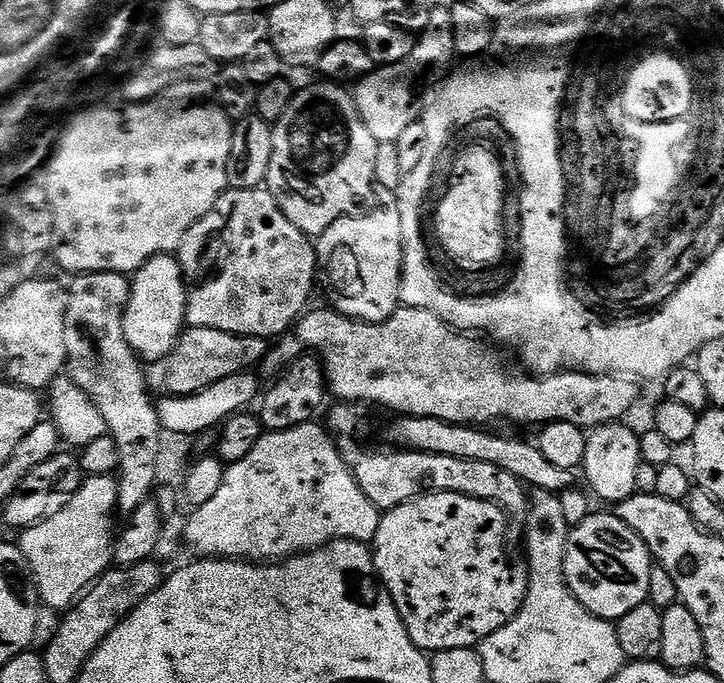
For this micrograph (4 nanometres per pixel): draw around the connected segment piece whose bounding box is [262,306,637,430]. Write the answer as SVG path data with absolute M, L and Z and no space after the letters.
M401 306L389 320L384 320L381 324L367 324L361 320L351 320L331 307L323 307L313 307L305 311L291 331L269 347L268 355L262 361L262 368L279 373L301 356L315 354L324 365L328 391L333 397L337 396L337 401L353 406L377 404L380 408L389 408L396 412L392 414L438 418L448 424L492 426L495 420L508 419L516 424L536 424L535 426L570 422L579 428L591 430L601 428L603 424L623 421L624 415L636 404L637 385L623 376L592 376L589 372L575 370L553 372L550 376L519 376L516 372L508 372L503 358L495 352L495 347L487 348L483 339L456 331L430 310Z

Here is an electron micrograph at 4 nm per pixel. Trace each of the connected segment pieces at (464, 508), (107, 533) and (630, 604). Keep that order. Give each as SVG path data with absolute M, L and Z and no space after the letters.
M435 490L425 491L381 515L376 536L370 542L372 564L380 583L392 596L410 638L425 653L476 648L520 612L528 593L528 574L508 561L504 549L508 523L503 507L491 500Z
M89 476L81 483L74 498L50 518L23 529L18 547L28 564L39 599L47 607L67 610L92 587L92 583L107 572L113 563L114 527L112 515L117 515L116 476Z
M611 511L599 512L588 516L586 522L569 531L564 577L568 589L578 598L578 602L582 602L582 606L586 606L586 610L590 610L598 618L615 622L630 614L634 606L642 606L647 601L650 570L654 567L654 561L642 538L638 538L638 534L634 534L634 530L626 526L626 522L619 520Z

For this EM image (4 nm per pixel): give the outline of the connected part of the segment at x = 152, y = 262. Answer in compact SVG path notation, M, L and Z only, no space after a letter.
M172 254L150 258L134 273L130 283L132 289L130 290L128 305L124 311L126 342L132 347L133 352L140 357L141 361L156 360L156 362L163 362L186 327L184 315L188 301L188 287L184 285L184 271L180 269L179 259Z

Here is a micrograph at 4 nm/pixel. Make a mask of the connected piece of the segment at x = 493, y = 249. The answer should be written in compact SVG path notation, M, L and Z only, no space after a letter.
M484 144L462 149L460 160L456 181L436 208L436 236L458 267L480 272L494 267L504 256L504 168Z

